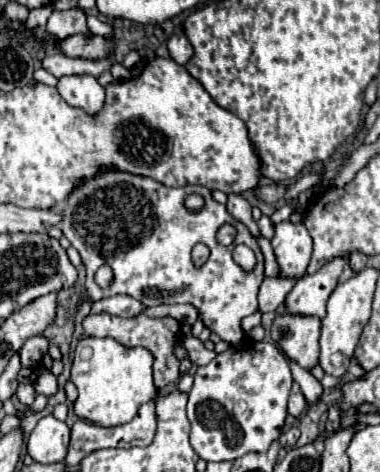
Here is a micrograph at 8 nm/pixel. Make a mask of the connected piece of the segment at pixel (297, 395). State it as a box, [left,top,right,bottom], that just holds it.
[288,382,306,418]

